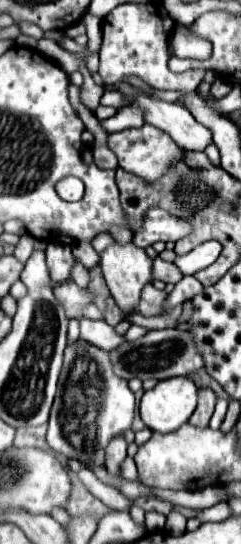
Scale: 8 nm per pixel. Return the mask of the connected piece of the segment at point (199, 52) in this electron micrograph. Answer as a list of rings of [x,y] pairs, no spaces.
[[[178,24],[172,32],[170,38],[174,56],[178,58],[194,58],[194,60],[206,60],[212,54],[212,44],[208,40],[202,40],[200,36],[196,38],[194,34],[188,32],[186,26]]]

